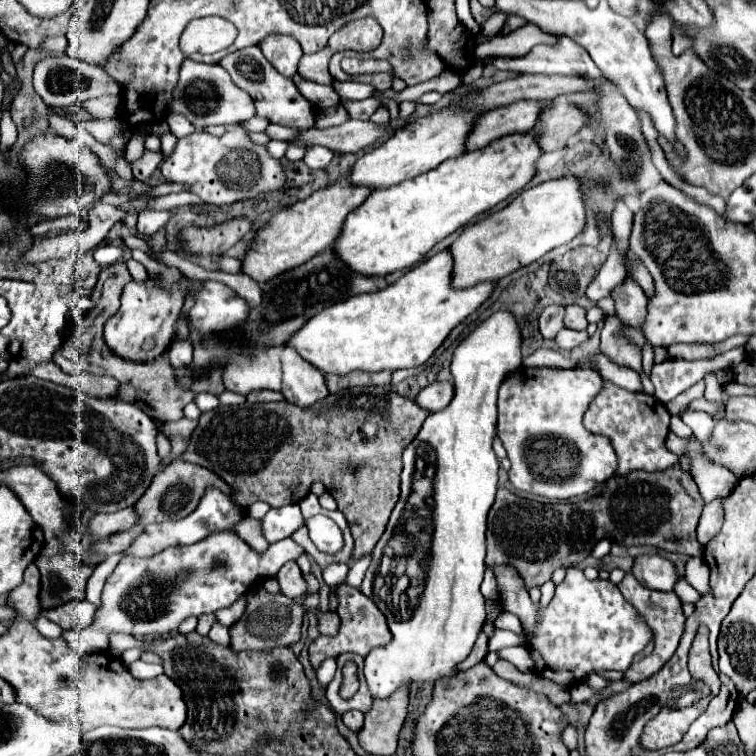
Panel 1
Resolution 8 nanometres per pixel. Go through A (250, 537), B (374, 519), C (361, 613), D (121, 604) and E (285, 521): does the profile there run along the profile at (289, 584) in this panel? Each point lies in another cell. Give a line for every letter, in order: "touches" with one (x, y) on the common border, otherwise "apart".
A: apart
B: apart
C: apart
D: touches (282, 566)
E: apart

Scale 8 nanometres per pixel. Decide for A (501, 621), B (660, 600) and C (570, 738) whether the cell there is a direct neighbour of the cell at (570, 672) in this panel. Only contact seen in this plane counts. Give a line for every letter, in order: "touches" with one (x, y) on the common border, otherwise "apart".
A: touches (516, 616)
B: touches (636, 612)
C: apart

